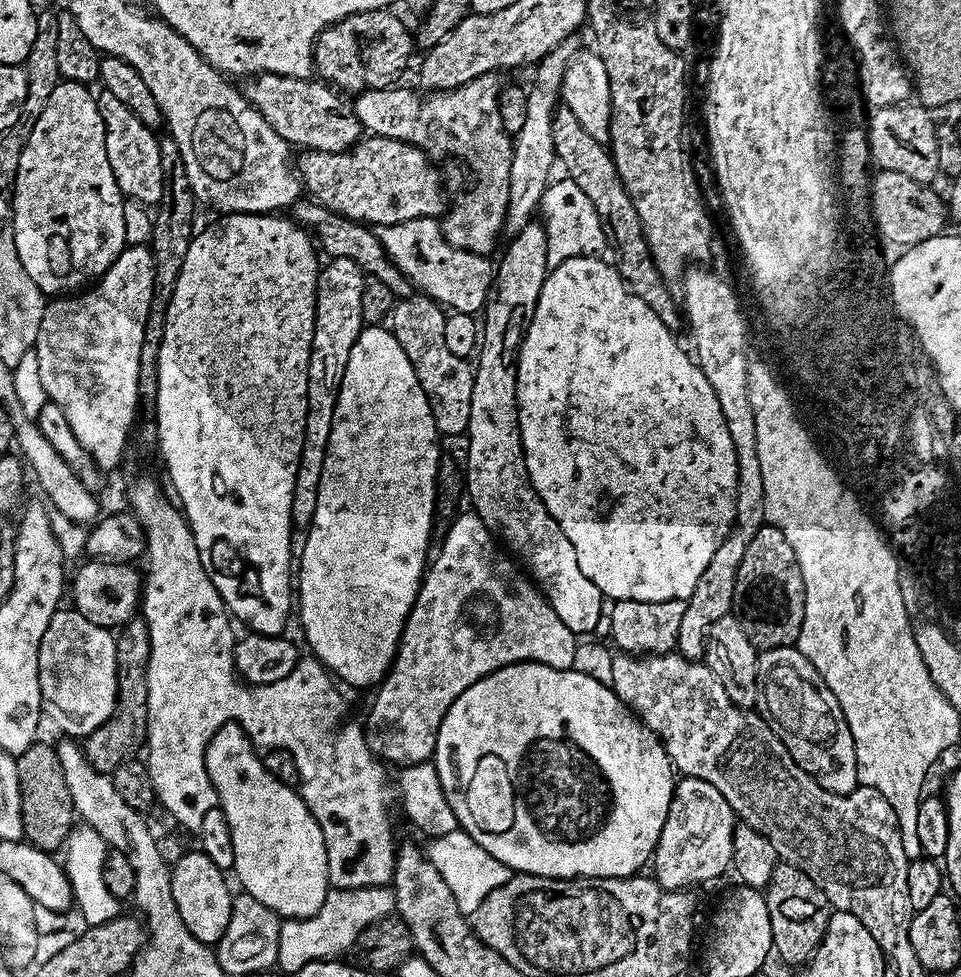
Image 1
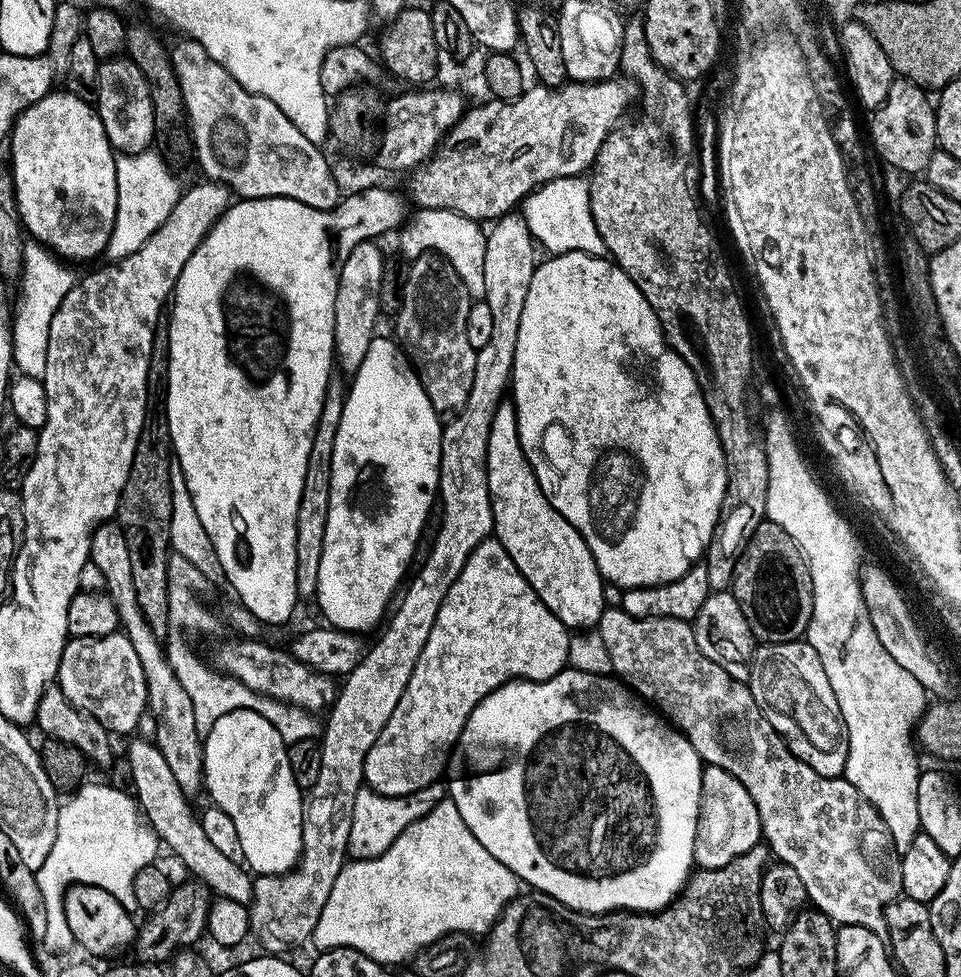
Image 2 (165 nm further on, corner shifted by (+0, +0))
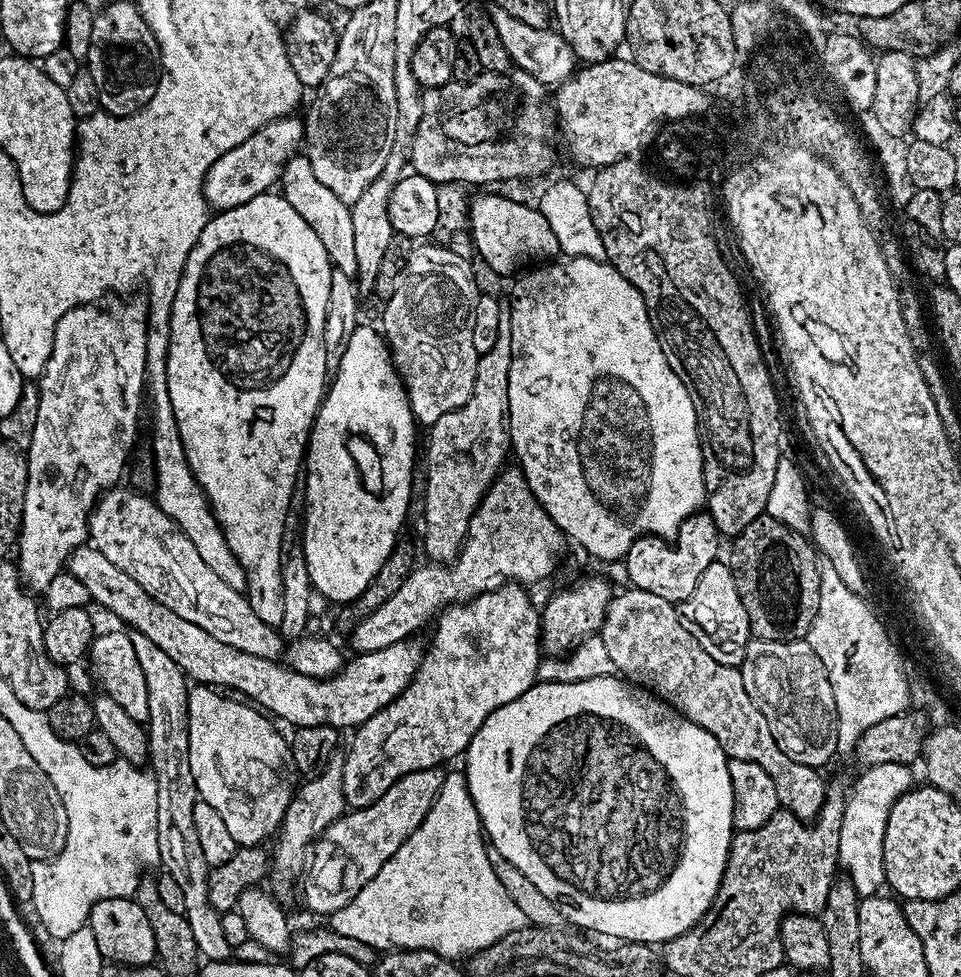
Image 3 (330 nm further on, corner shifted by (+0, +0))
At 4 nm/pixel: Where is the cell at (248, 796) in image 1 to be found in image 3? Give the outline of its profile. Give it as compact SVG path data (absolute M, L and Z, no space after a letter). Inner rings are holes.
M196 686L189 691L188 761L190 770L194 770L194 782L199 799L218 810L222 822L226 822L237 846L260 846L265 843L264 839L267 836L272 838L277 835L294 795L292 749L286 736L275 728L277 725L259 707L240 698L231 700L228 696L231 695L212 686Z

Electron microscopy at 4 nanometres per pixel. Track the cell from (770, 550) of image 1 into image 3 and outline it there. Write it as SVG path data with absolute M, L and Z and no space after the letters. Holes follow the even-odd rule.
M765 514L754 518L754 522L750 522L746 530L736 535L731 544L732 553L726 556L726 563L732 567L734 586L738 586L738 598L742 598L742 606L746 606L749 633L757 640L805 639L818 614L820 597L818 553L809 537Z

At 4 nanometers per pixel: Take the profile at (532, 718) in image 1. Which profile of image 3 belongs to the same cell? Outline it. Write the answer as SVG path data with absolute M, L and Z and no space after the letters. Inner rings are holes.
M615 675L586 678L586 682L533 684L526 694L514 698L514 702L506 702L506 706L494 710L494 714L482 722L463 757L462 771L480 815L482 831L491 847L502 854L506 862L518 866L518 870L522 870L522 874L526 874L526 878L530 878L530 882L534 882L534 886L538 886L546 898L565 909L572 908L570 920L577 924L573 924L577 929L589 928L592 932L601 932L616 940L633 940L639 946L660 946L665 940L672 940L690 930L704 917L722 882L734 835L734 790L730 782L729 759L714 734L690 722L648 689L633 686Z

